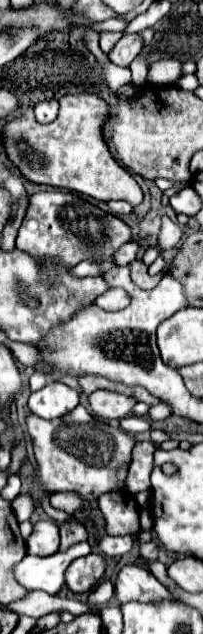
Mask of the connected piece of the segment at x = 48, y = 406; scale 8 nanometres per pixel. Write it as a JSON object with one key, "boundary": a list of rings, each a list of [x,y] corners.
{"boundary":[[[52,381],[28,399],[28,409],[42,419],[58,419],[78,405],[78,393],[60,381]]]}

